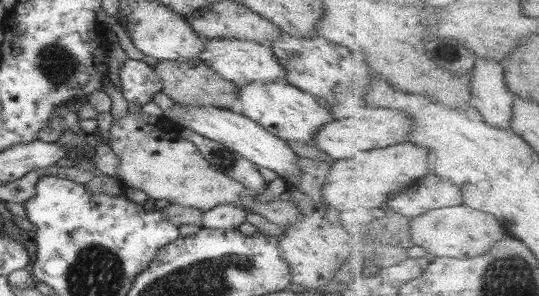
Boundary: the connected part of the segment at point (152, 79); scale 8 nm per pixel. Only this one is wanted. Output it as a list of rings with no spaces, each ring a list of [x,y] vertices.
[[[127,58],[119,68],[123,97],[140,106],[149,103],[162,91],[163,84],[144,60]]]

